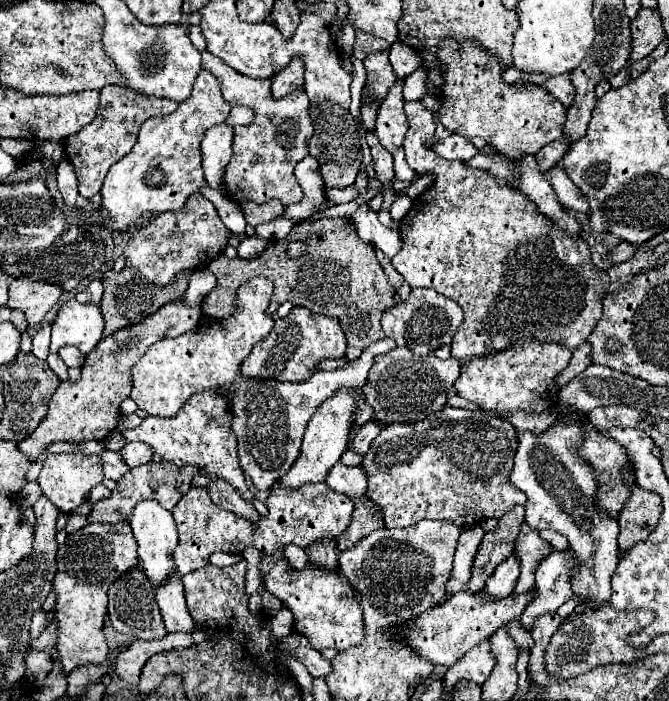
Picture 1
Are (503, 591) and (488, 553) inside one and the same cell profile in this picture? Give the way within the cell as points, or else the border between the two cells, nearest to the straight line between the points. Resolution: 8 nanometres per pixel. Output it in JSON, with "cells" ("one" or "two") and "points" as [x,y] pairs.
{"cells":"two","points":[[481,591],[486,579],[490,577],[494,569],[502,561],[508,559],[510,555],[514,554]]}

